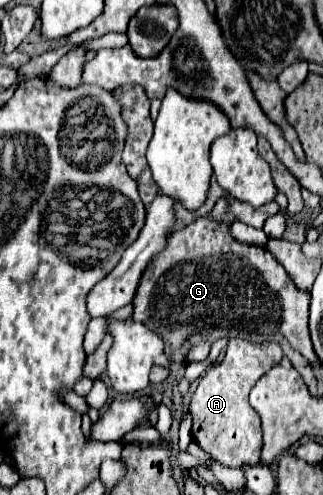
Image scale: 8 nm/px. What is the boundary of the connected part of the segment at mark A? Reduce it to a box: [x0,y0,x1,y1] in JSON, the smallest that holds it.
[190,339,282,467]

